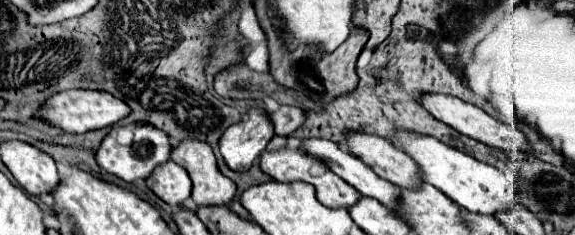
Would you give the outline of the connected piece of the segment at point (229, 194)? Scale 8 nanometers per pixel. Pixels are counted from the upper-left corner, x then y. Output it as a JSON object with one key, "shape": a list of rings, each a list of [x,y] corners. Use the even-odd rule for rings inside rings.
{"shape":[[[187,139],[175,145],[171,161],[185,167],[193,181],[191,199],[197,207],[209,205],[229,205],[237,193],[237,185],[225,177],[219,167],[211,147],[197,139]]]}

